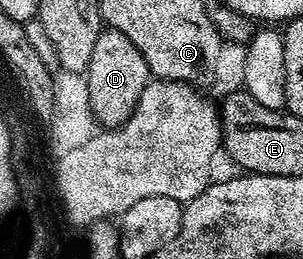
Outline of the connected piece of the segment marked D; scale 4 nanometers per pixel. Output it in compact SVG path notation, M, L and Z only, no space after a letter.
M105 27L98 34L98 42L94 42L94 54L90 54L86 79L89 102L96 122L111 130L125 124L130 118L142 90L149 82L150 73L146 58L142 58L138 46L134 46L126 34Z

